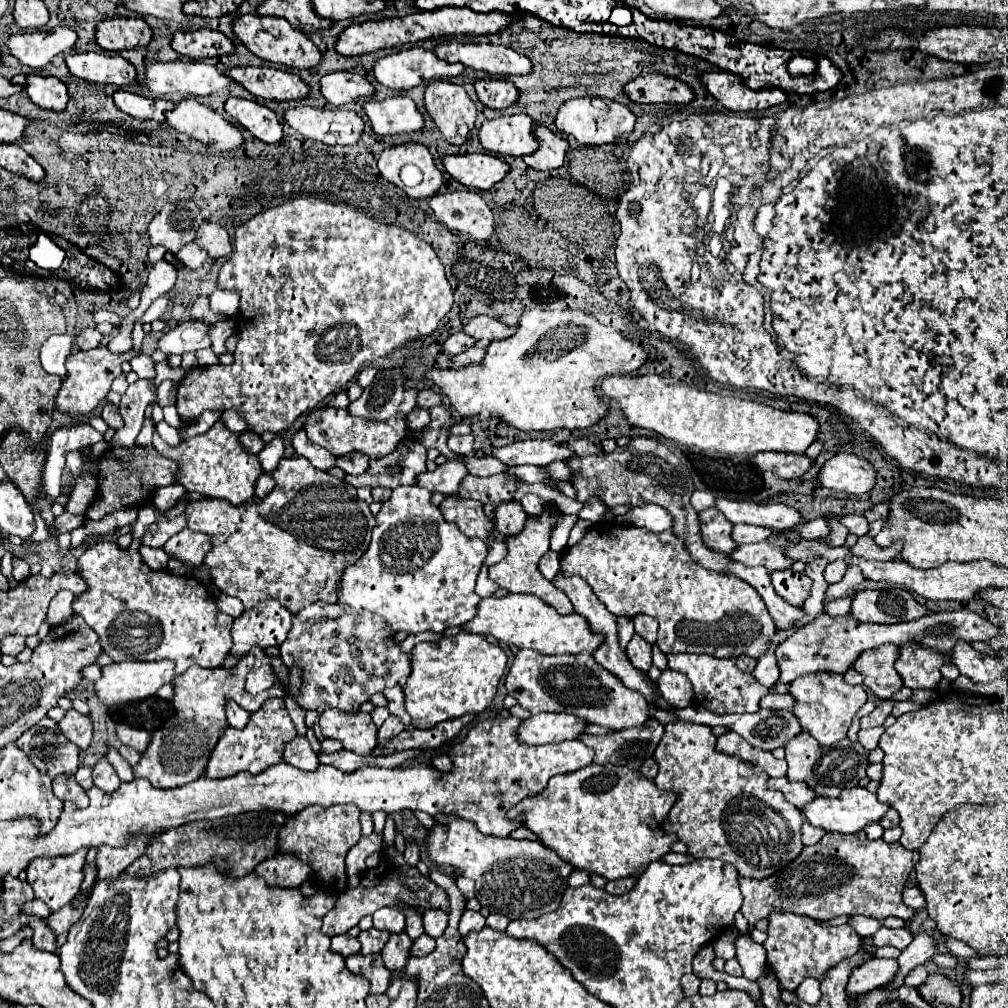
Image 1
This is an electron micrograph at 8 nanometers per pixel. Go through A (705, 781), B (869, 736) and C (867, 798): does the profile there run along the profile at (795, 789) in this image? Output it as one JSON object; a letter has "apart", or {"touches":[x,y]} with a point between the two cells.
{"A":{"touches":[782,795]},"B":"apart","C":{"touches":[808,802]}}

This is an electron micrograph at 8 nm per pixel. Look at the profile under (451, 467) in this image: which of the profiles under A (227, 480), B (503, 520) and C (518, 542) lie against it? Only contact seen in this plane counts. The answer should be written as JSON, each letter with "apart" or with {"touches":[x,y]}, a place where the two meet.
{"A":"apart","B":"apart","C":"apart"}

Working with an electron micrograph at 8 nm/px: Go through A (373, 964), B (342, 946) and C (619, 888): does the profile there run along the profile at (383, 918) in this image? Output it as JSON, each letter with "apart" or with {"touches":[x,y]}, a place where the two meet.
{"A":"apart","B":"apart","C":"apart"}

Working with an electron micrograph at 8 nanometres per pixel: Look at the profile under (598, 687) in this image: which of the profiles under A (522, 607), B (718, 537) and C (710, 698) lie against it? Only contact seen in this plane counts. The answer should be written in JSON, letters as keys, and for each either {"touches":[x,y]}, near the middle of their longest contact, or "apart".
{"A":{"touches":[554,654]},"B":"apart","C":"apart"}

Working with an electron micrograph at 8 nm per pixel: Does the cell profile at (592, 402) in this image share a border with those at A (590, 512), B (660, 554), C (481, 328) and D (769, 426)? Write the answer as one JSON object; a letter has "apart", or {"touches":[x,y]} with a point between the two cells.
{"A":"apart","B":"apart","C":{"touches":[504,338]},"D":{"touches":[615,374]}}

